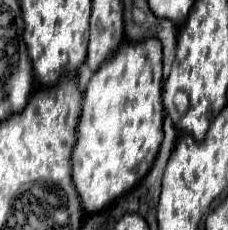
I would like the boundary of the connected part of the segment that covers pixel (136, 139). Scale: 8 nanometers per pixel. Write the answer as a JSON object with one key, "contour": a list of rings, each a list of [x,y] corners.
{"contour":[[[155,40],[123,44],[113,58],[101,64],[87,84],[71,174],[87,214],[103,210],[107,204],[139,186],[157,158],[163,142],[165,116],[161,104],[161,64],[161,46]]]}

